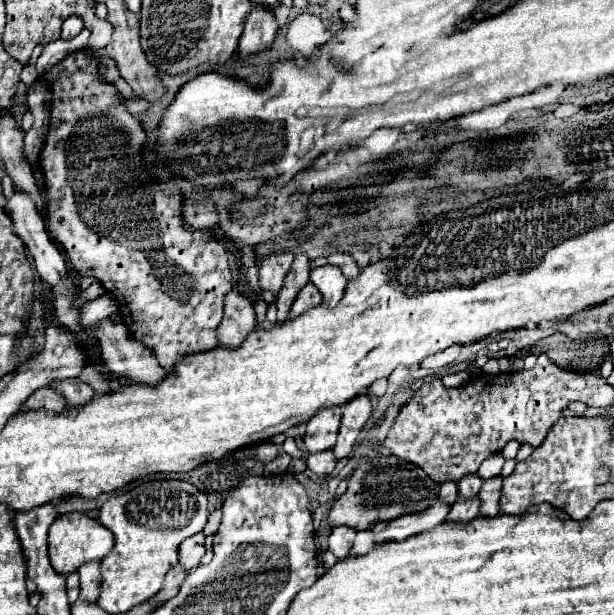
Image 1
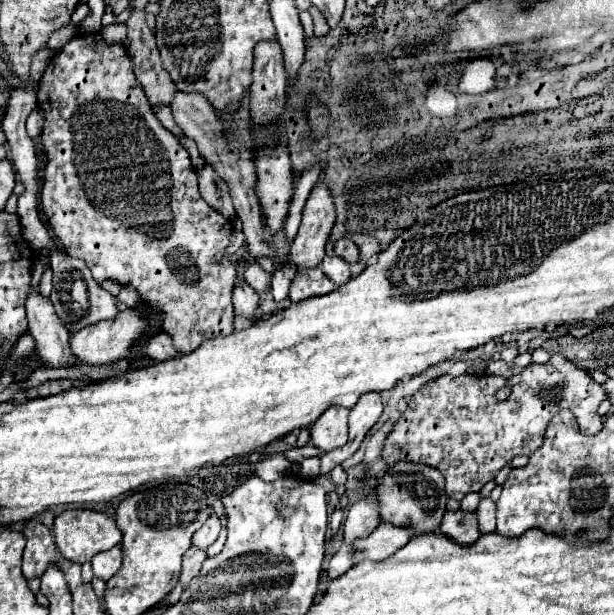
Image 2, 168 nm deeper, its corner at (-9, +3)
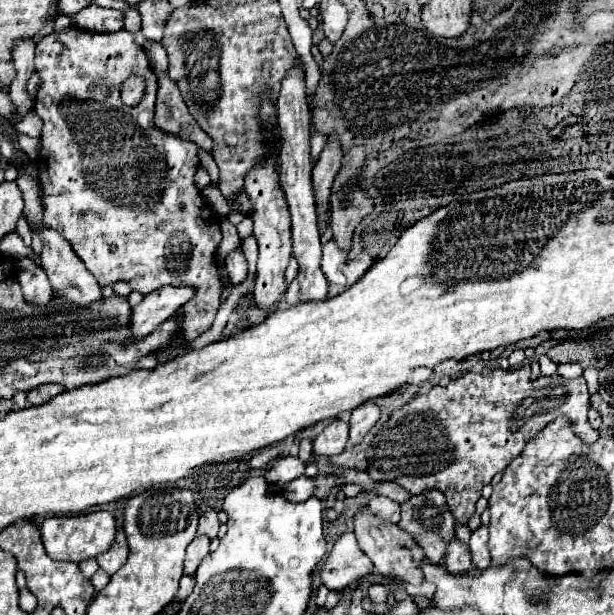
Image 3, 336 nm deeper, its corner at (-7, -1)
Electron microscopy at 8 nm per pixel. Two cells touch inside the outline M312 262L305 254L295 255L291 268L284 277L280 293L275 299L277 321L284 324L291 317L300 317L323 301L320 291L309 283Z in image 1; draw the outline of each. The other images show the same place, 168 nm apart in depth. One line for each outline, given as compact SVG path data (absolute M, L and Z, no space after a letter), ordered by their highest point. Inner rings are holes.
M305 254L295 255L291 268L284 277L284 282L280 293L275 299L275 306L278 309L277 321L284 324L291 319L291 308L304 286L309 283L312 262Z
M311 283L306 284L304 289L299 293L299 297L296 298L291 308L291 317L300 317L301 314L305 314L308 310L312 310L313 307L318 307L323 301L322 294Z

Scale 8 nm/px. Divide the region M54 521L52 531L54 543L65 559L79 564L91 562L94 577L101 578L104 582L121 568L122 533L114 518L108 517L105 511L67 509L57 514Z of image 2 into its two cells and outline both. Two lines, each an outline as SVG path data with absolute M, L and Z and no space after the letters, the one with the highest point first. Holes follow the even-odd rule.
M67 509L56 515L53 523L54 543L58 551L68 561L85 564L90 562L94 555L112 549L122 540L121 530L117 527L114 518L108 517L105 511L86 509Z
M119 543L112 549L100 551L93 556L90 562L94 577L101 578L106 582L121 568L123 562L122 544Z

